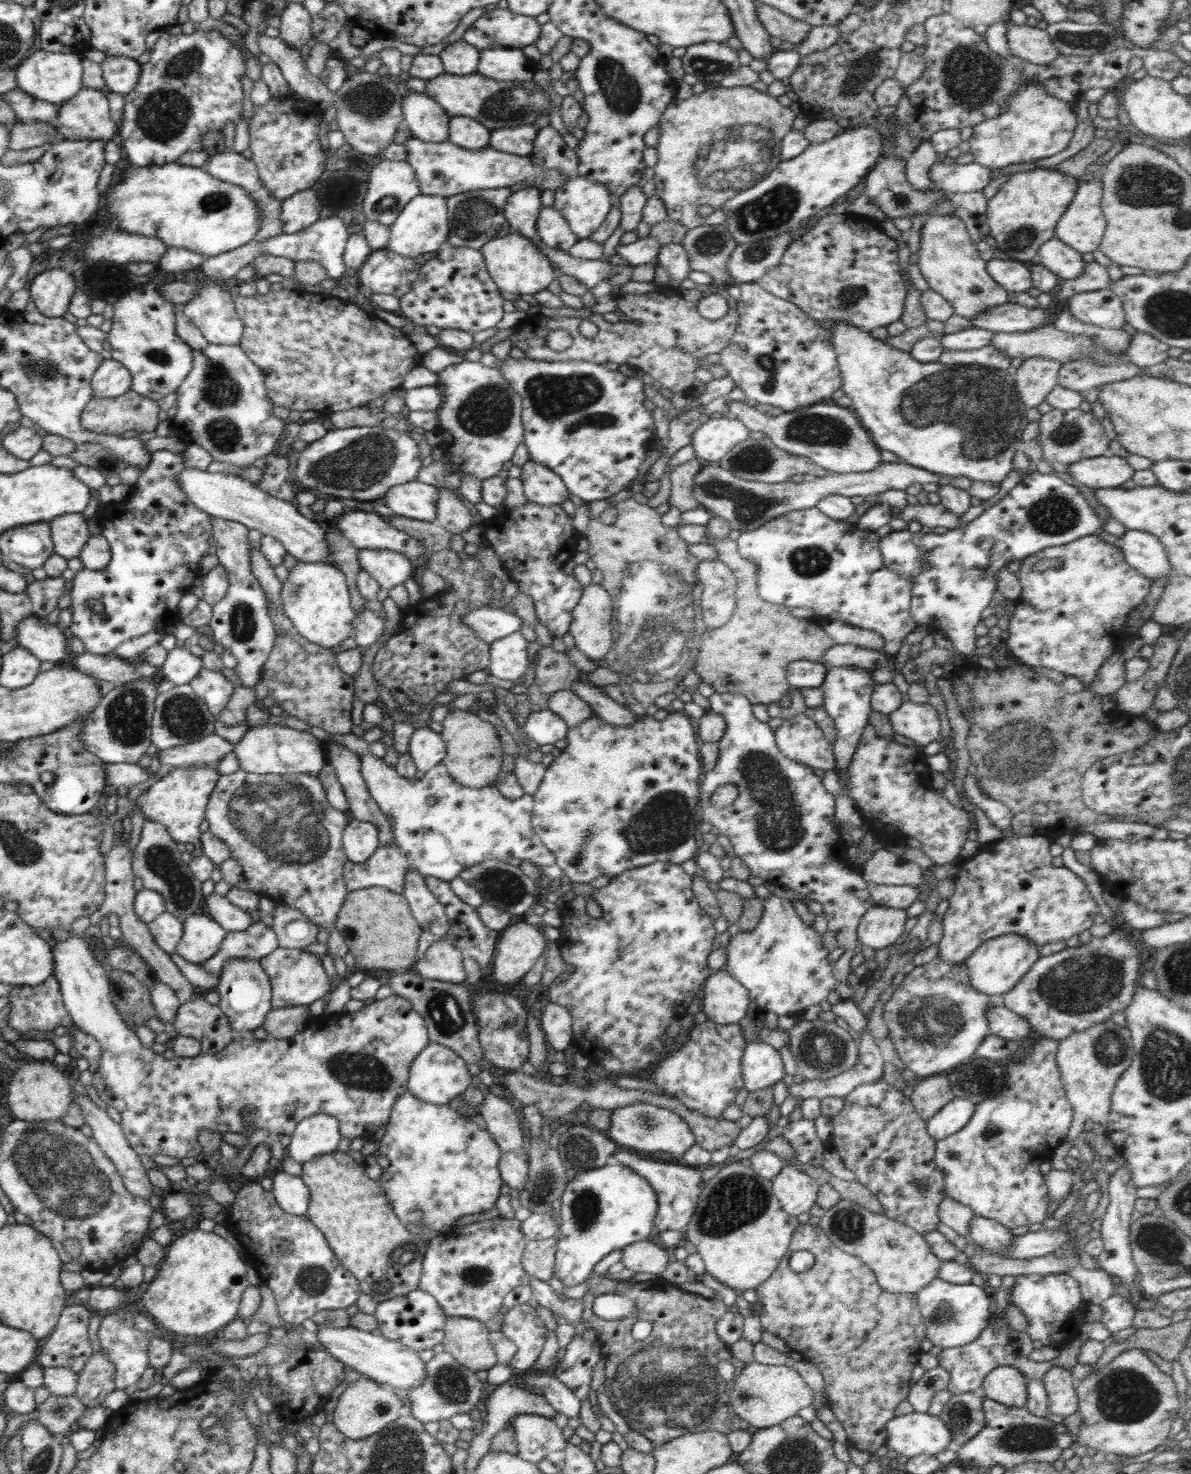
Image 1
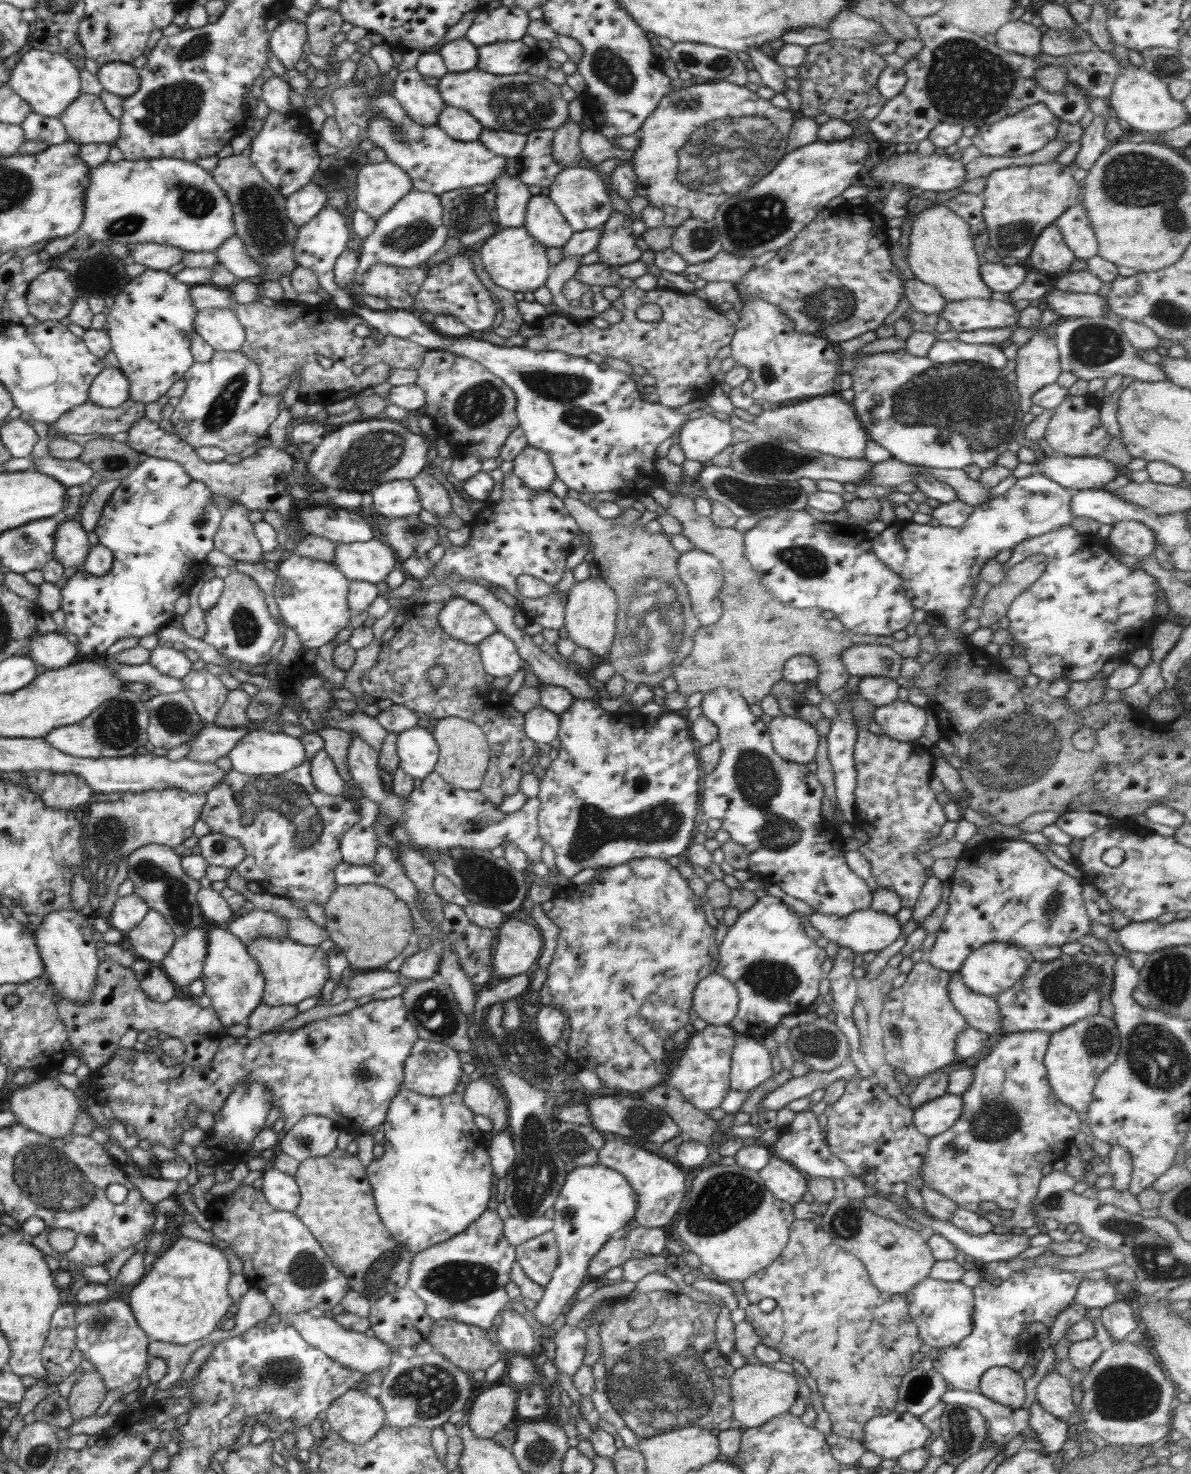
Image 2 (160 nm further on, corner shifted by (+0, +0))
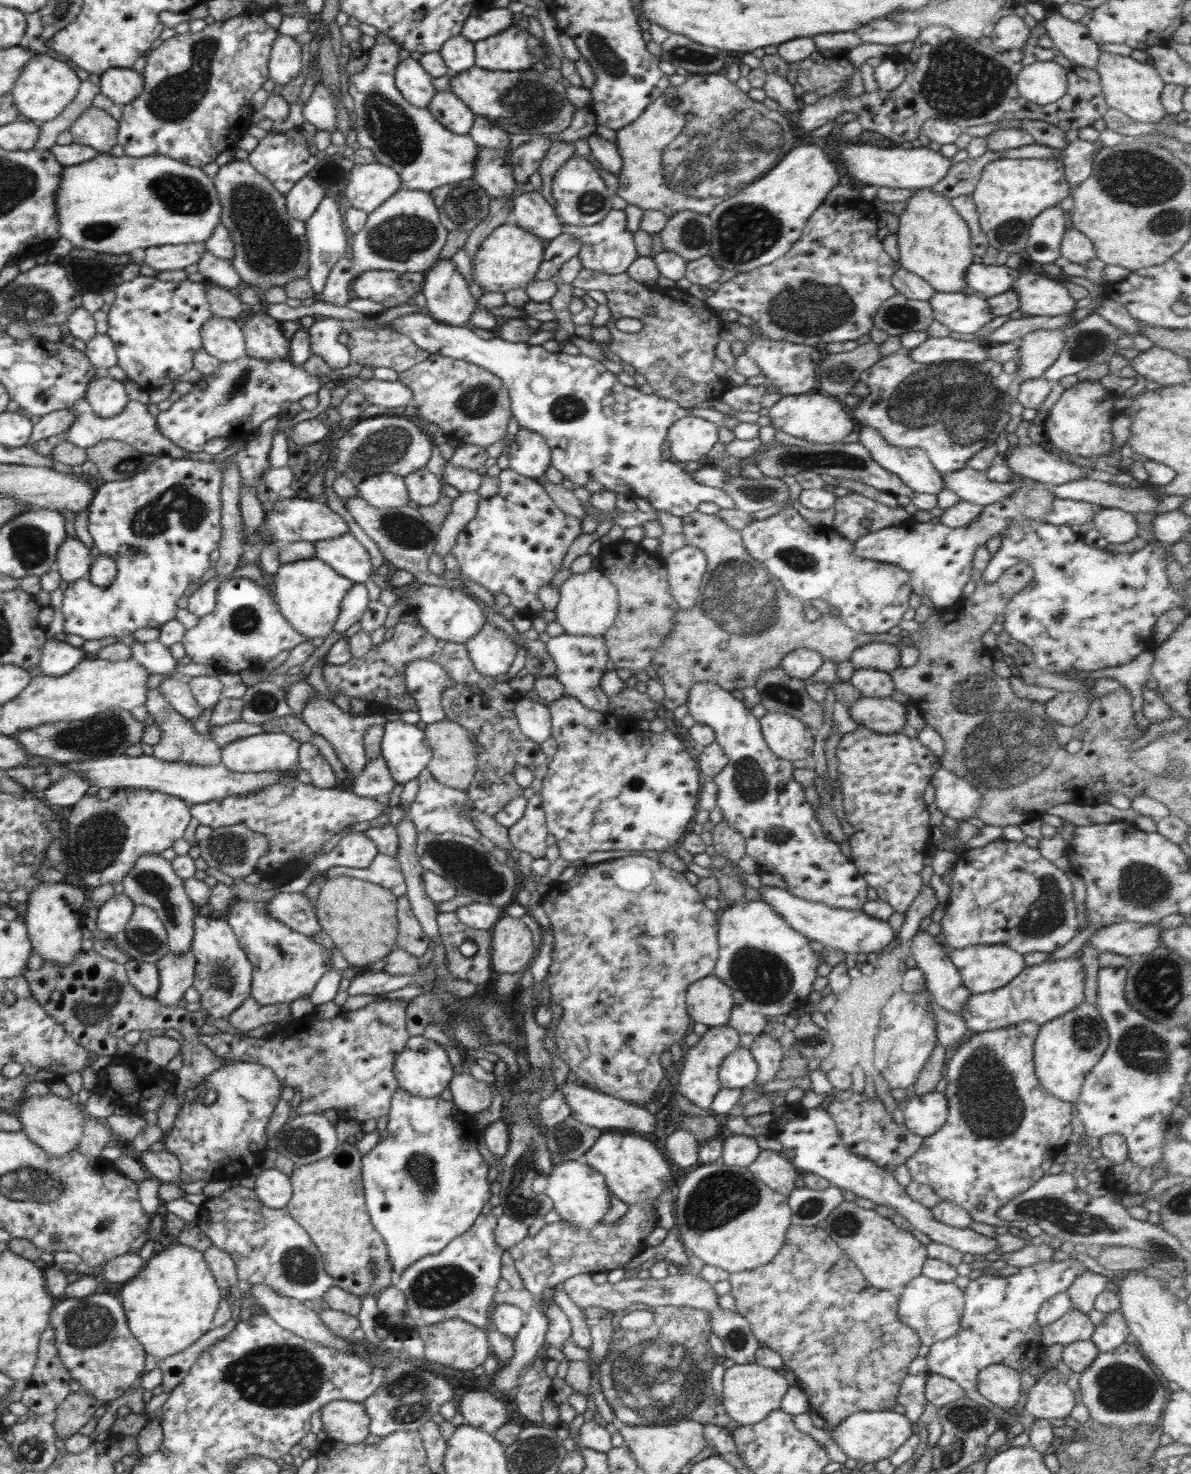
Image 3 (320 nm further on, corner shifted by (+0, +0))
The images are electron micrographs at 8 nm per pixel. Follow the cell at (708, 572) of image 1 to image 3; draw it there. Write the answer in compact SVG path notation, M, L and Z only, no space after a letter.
M690 545L675 550L664 561L667 570L669 593L684 610L698 604L701 584L704 584L706 555Z

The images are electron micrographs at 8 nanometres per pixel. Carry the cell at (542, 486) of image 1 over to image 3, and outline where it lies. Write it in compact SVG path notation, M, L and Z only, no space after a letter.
M520 427L509 442L509 467L526 478L544 477L551 465L551 448L537 432Z

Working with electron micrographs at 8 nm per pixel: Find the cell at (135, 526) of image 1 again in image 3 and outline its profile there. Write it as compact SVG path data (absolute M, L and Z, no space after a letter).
M158 457L138 474L119 481L104 481L91 500L88 530L100 554L114 560L117 575L110 586L94 587L89 581L71 583L63 592L64 633L88 640L108 636L128 637L142 628L161 627L176 619L178 601L194 580L204 576L212 566L210 552L219 550L223 537L221 523L222 474L214 462Z

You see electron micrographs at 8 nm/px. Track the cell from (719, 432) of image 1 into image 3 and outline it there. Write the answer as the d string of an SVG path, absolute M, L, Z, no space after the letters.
M685 416L675 420L667 436L672 459L682 463L706 457L718 442L718 429L715 424L699 416Z

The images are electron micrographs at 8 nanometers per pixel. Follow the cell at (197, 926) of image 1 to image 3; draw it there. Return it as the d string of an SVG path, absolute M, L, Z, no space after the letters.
M189 950L186 954L169 952L155 965L158 967L160 988L155 999L164 1006L175 1006L184 993L193 986L195 956Z

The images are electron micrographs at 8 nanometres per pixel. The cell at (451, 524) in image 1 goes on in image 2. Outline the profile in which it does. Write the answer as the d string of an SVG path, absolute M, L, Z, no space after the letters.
M428 464L414 478L411 483L416 487L420 504L434 516L446 516L452 511L450 496L446 488L430 474Z

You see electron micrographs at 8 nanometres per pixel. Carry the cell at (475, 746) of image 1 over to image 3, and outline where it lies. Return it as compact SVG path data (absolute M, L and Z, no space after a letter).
M446 718L427 725L424 732L433 753L427 764L427 769L440 784L465 791L474 778L477 765L478 749L476 749L476 744L478 743L476 743L474 734L467 728Z

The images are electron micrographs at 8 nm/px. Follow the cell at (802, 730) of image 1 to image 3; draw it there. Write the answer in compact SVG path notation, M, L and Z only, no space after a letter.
M767 711L759 723L762 737L776 757L793 762L812 756L815 733L801 720L783 712Z

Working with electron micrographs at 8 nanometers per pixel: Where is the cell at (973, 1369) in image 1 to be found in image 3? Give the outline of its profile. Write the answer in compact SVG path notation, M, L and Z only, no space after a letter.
M1076 1259L1040 1261L1022 1267L1018 1273L1007 1277L986 1274L970 1281L964 1289L964 1312L959 1331L929 1346L930 1351L926 1355L928 1372L954 1380L965 1391L970 1391L976 1389L978 1374L986 1366L1002 1364L1014 1368L1020 1374L1028 1371L1030 1364L1020 1364L1020 1360L1014 1360L1018 1356L1010 1354L1008 1344L1018 1344L1022 1354L1026 1354L1032 1348L1028 1342L1028 1332L1040 1332L1036 1313L1042 1302L1054 1294L1067 1292L1072 1281L1085 1269L1086 1266Z

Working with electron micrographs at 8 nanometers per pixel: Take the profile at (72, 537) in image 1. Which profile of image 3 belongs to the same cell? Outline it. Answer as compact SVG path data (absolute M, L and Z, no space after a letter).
M66 537L57 552L55 567L62 580L69 585L87 581L93 561L89 548L78 537Z

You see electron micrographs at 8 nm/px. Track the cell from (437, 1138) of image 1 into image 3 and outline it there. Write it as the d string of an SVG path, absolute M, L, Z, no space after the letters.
M398 1088L392 1096L390 1112L388 1114L388 1138L384 1142L378 1142L368 1154L361 1156L361 1171L364 1187L365 1205L370 1214L374 1229L381 1235L388 1249L389 1261L396 1274L406 1270L411 1264L428 1254L438 1254L452 1239L464 1235L476 1222L482 1212L482 1207L491 1197L490 1183L488 1183L489 1165L484 1162L482 1154L478 1151L478 1136L482 1134L474 1125L473 1118L469 1114L460 1111L454 1100L444 1100L441 1097L421 1098L413 1096Z

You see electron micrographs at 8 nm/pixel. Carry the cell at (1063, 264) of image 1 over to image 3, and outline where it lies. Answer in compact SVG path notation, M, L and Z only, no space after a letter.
M1060 205L1050 206L1032 219L1025 250L1036 269L1054 263L1061 256L1061 242L1067 231L1064 213Z

